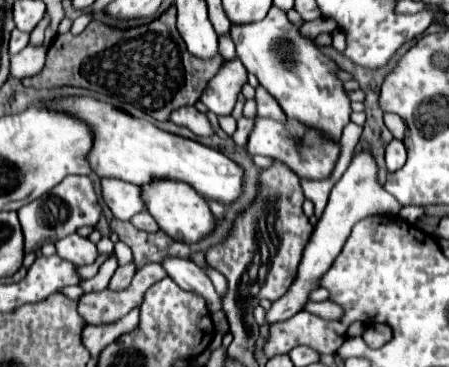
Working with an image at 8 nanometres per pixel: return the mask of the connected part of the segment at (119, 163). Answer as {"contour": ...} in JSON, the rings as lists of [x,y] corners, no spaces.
{"contour":[[[63,98],[53,106],[65,108],[65,112],[77,112],[81,120],[93,124],[97,144],[93,144],[89,160],[93,160],[93,170],[101,178],[119,178],[135,186],[145,186],[153,180],[179,180],[195,188],[201,196],[217,200],[223,206],[237,202],[243,194],[245,170],[211,146],[159,130],[155,124],[129,116],[127,112],[95,98]]]}

